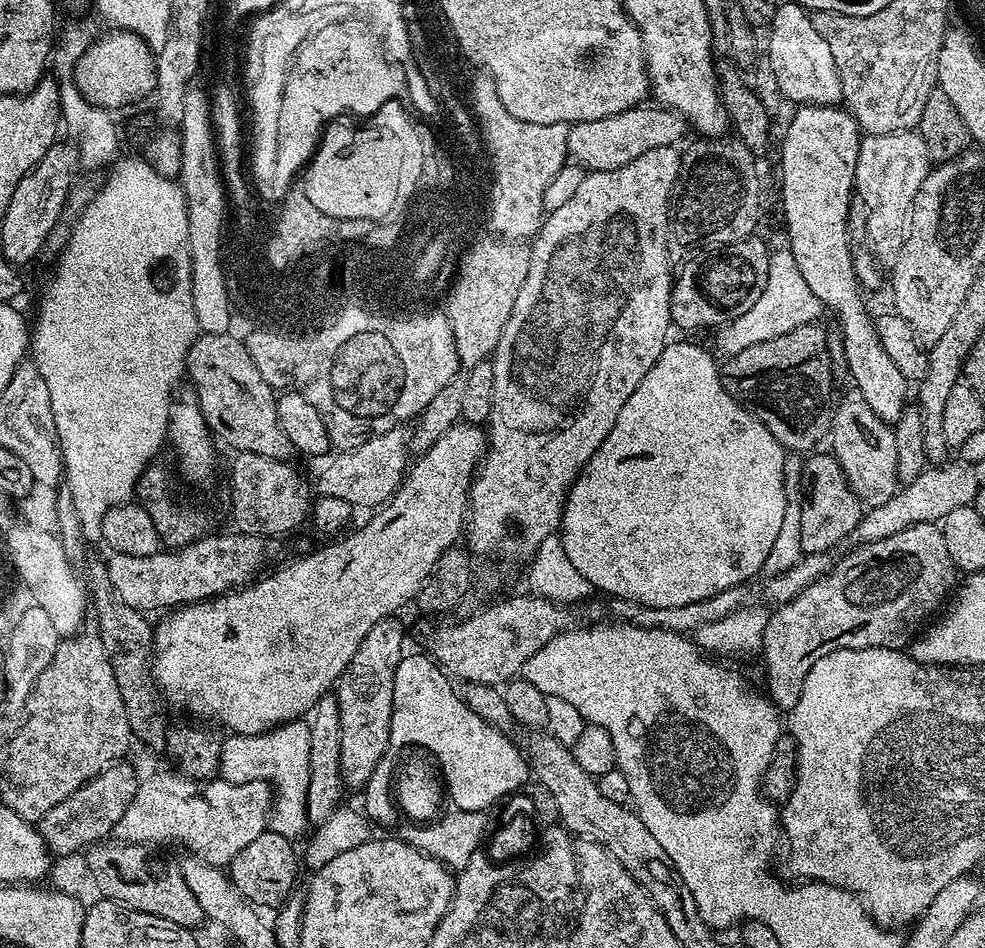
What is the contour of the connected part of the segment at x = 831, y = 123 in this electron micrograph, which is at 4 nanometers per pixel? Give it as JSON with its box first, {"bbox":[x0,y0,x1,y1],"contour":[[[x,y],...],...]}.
{"bbox":[780,104,910,426],"contour":[[[805,104],[797,107],[792,119],[787,121],[784,141],[780,144],[780,200],[784,203],[784,224],[788,227],[786,247],[794,254],[802,278],[819,298],[821,305],[836,315],[835,323],[844,339],[844,353],[848,359],[848,376],[853,380],[855,391],[866,398],[870,410],[878,414],[882,423],[895,426],[902,418],[902,410],[909,407],[908,388],[910,382],[894,366],[890,354],[880,344],[873,317],[868,317],[860,283],[856,281],[852,255],[848,245],[848,201],[853,199],[856,182],[856,163],[862,133],[852,113],[844,106],[821,106]]]}

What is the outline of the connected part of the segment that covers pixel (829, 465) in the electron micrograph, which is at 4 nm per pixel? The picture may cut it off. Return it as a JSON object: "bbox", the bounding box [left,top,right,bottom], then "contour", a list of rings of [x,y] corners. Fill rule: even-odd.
{"bbox":[802,451,862,556],"contour":[[[817,451],[802,463],[802,550],[813,556],[823,552],[831,553],[841,543],[847,541],[849,534],[858,526],[862,515],[862,505],[852,489],[836,457],[827,451]]]}

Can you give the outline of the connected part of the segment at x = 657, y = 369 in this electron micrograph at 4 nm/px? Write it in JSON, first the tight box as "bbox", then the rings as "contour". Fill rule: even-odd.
{"bbox":[562,343,786,608],"contour":[[[669,343],[662,350],[662,354],[658,358],[656,365],[646,374],[646,378],[642,378],[642,382],[638,382],[638,390],[634,390],[634,394],[630,394],[630,398],[626,398],[626,406],[622,406],[622,410],[618,414],[618,418],[614,422],[614,426],[610,430],[610,434],[606,434],[606,438],[602,442],[602,446],[598,446],[598,450],[594,450],[594,454],[590,458],[590,462],[584,464],[584,468],[580,472],[580,476],[573,482],[572,488],[568,491],[568,500],[564,504],[564,518],[562,521],[562,539],[564,549],[566,550],[566,558],[570,558],[570,562],[574,566],[574,570],[578,570],[578,574],[582,574],[582,578],[586,578],[586,582],[590,582],[593,589],[597,593],[609,592],[609,597],[617,600],[636,600],[640,604],[646,606],[654,606],[655,608],[665,608],[666,606],[690,606],[690,602],[702,602],[702,598],[710,598],[714,594],[718,594],[722,590],[730,590],[747,585],[751,576],[761,575],[764,572],[764,563],[770,555],[770,549],[774,546],[774,541],[778,535],[778,529],[782,527],[782,517],[786,515],[786,494],[784,493],[784,458],[786,450],[774,438],[774,434],[770,434],[770,430],[766,430],[766,426],[758,419],[753,412],[741,406],[737,400],[724,388],[724,383],[720,381],[720,368],[718,364],[712,361],[712,356],[704,348],[699,348],[696,344],[672,344]]]}

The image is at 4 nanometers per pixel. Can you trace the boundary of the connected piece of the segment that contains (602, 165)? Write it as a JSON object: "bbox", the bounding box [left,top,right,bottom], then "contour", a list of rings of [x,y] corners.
{"bbox":[568,106,690,172],"contour":[[[637,106],[622,110],[622,114],[610,114],[610,118],[594,118],[594,122],[578,122],[568,131],[568,155],[588,172],[618,170],[634,158],[642,158],[646,150],[658,150],[658,146],[671,148],[679,145],[684,131],[690,125],[683,116],[663,106]]]}

